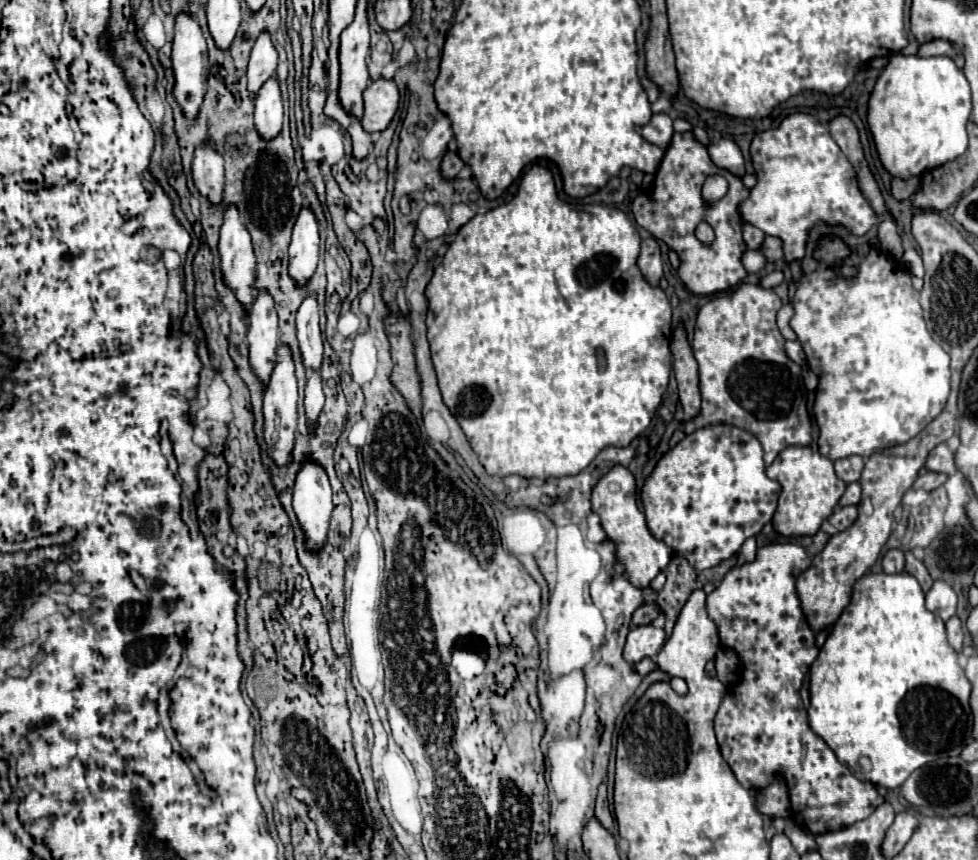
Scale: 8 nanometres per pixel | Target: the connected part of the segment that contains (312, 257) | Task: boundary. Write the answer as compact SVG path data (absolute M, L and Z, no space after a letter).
M304 206L294 226L290 244L290 262L288 262L288 276L298 286L304 286L316 272L318 244L320 244L318 222L314 214Z

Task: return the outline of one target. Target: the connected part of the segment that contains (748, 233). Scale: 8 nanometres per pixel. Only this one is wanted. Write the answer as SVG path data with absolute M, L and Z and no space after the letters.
M744 224L744 242L746 242L748 250L758 250L762 246L762 240L764 240L762 230L758 230L752 224Z

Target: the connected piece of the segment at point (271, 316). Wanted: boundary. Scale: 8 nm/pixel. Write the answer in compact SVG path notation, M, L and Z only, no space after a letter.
M258 292L256 302L250 310L248 324L248 346L250 346L250 366L258 376L260 384L266 388L270 374L276 366L276 352L280 348L278 336L278 316L274 312L274 300L266 292Z

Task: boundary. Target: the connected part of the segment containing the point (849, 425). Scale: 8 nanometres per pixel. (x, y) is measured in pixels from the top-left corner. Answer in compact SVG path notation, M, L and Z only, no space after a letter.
M870 250L870 254L866 256L866 260L858 266L858 274L846 282L846 278L834 278L830 268L824 270L816 270L810 272L808 276L802 276L796 296L792 300L794 306L794 316L790 320L792 330L798 334L798 342L804 348L806 360L812 368L812 372L818 376L818 388L816 388L816 402L814 402L814 420L818 424L820 436L818 436L818 450L822 456L830 458L830 460L838 460L838 458L846 458L846 456L862 456L868 458L874 452L880 452L884 448L896 446L896 444L904 444L908 440L912 440L914 436L918 436L918 432L922 432L922 428L934 420L934 416L938 416L938 412L942 412L946 398L950 394L950 356L944 352L944 348L932 340L926 322L922 318L922 308L918 302L918 292L912 288L910 282L910 274L896 264L896 260L888 258L886 252L880 250Z

